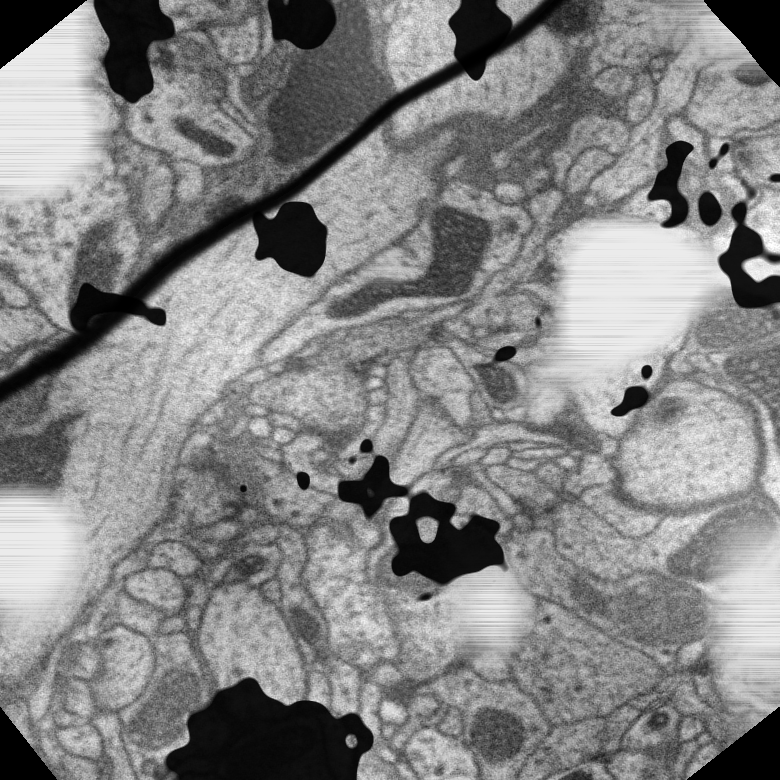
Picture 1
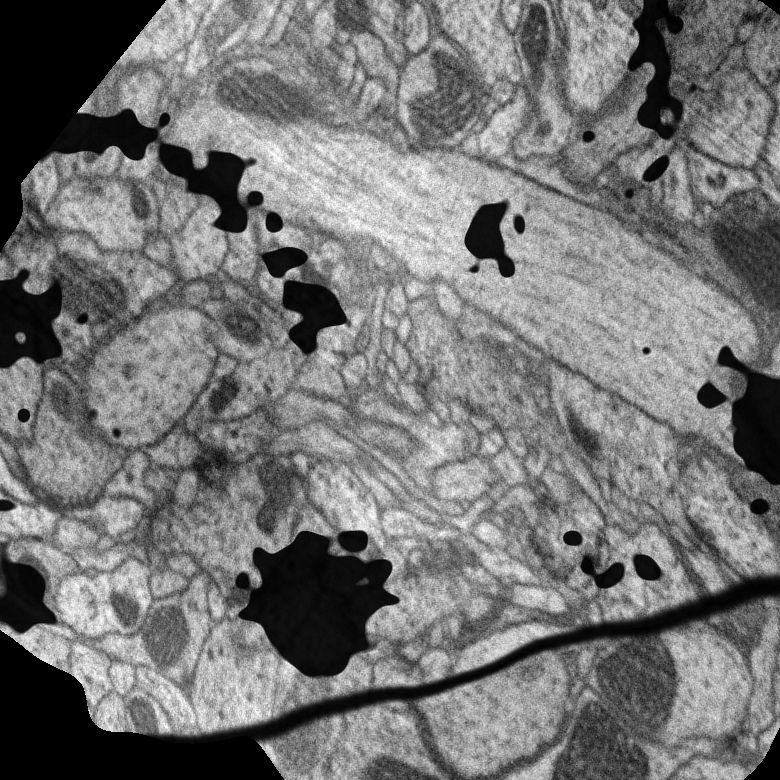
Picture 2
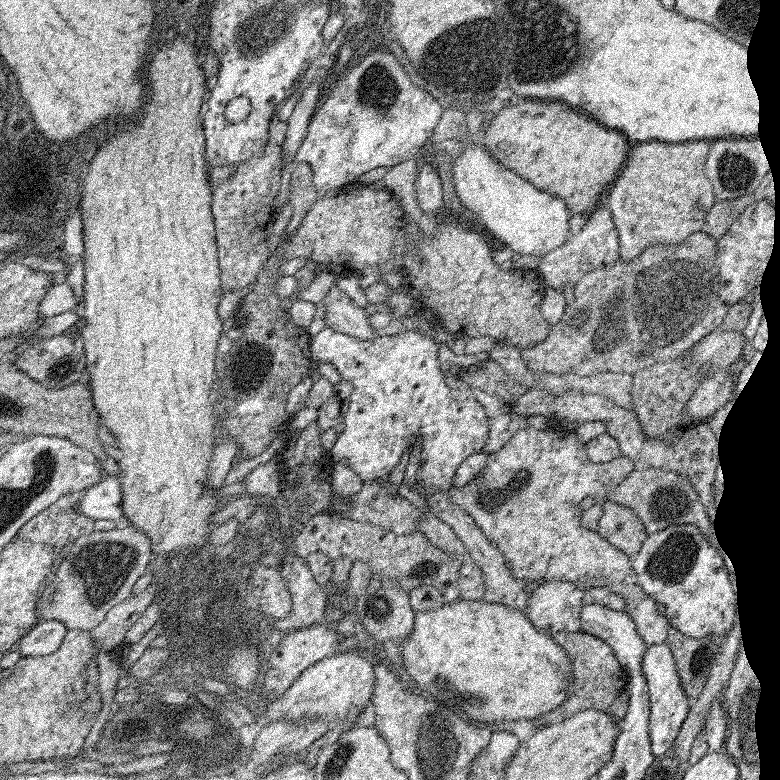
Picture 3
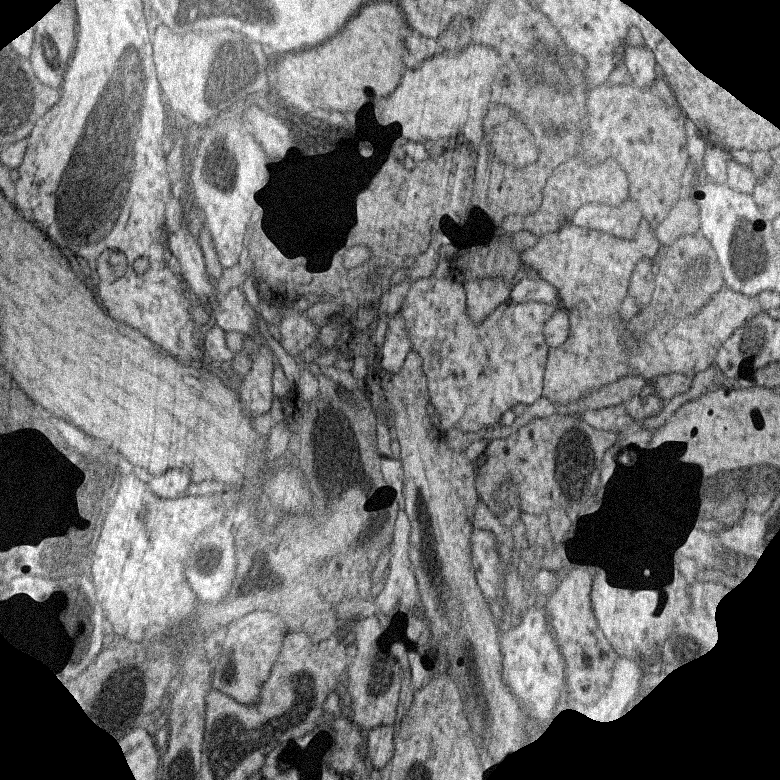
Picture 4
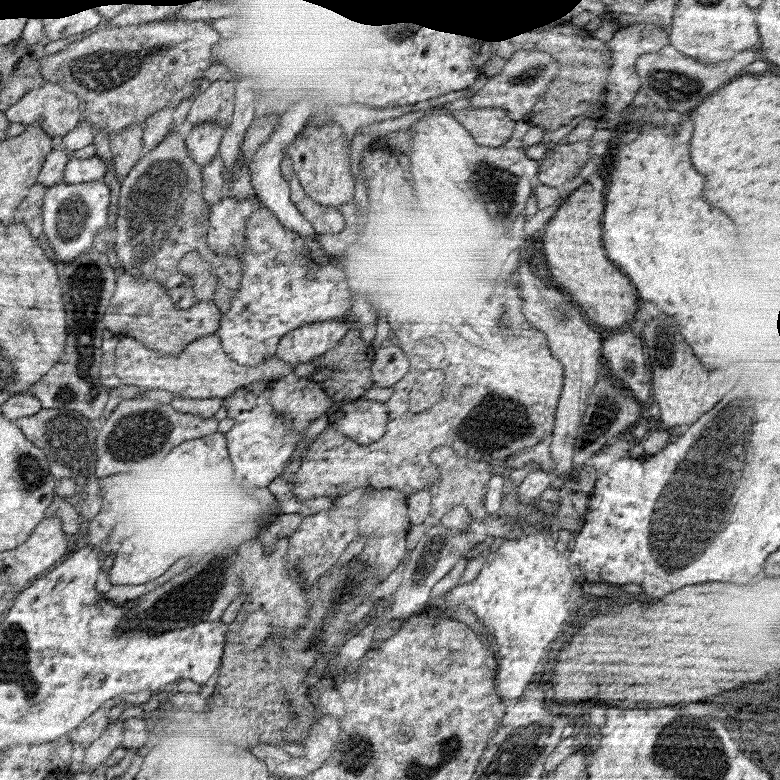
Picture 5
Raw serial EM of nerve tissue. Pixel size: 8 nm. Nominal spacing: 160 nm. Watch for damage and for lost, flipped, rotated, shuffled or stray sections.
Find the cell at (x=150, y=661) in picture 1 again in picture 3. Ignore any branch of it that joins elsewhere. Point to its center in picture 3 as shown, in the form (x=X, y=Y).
(x=358, y=766)

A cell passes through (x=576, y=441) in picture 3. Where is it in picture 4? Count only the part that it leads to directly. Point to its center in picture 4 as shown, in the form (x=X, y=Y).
(x=590, y=271)

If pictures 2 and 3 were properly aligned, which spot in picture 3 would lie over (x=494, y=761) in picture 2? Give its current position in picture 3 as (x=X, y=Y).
(x=613, y=129)

